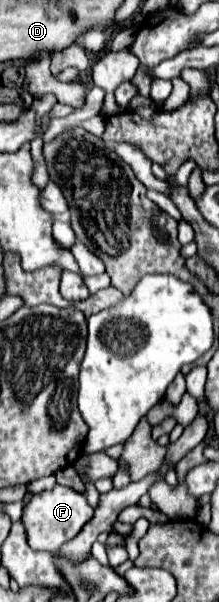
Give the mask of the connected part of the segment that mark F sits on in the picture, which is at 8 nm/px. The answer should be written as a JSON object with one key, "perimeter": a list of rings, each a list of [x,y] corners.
{"perimeter":[[[55,486],[53,490],[45,490],[39,494],[33,494],[29,504],[23,508],[23,526],[25,534],[29,538],[29,546],[33,550],[45,550],[45,552],[57,552],[65,542],[75,538],[79,530],[93,518],[93,508],[87,504],[85,496],[67,488],[67,486]]]}

